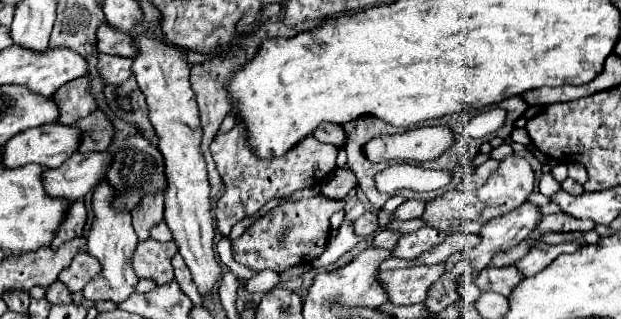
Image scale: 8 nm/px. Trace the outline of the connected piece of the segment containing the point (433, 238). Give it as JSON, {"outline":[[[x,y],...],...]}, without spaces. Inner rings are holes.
{"outline":[[[423,227],[423,229],[417,229],[413,233],[403,235],[397,241],[393,255],[395,257],[403,257],[403,259],[415,259],[423,251],[427,251],[427,249],[443,243],[445,239],[447,239],[447,233],[443,233],[439,229],[433,229],[433,227]]]}

